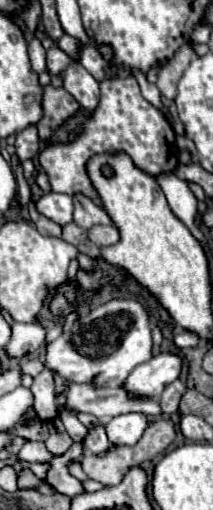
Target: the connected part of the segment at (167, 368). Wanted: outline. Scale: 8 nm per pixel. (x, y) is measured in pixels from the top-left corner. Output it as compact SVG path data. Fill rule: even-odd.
M157 354L151 360L139 364L123 382L123 390L129 398L153 398L157 400L165 386L179 378L181 356Z

